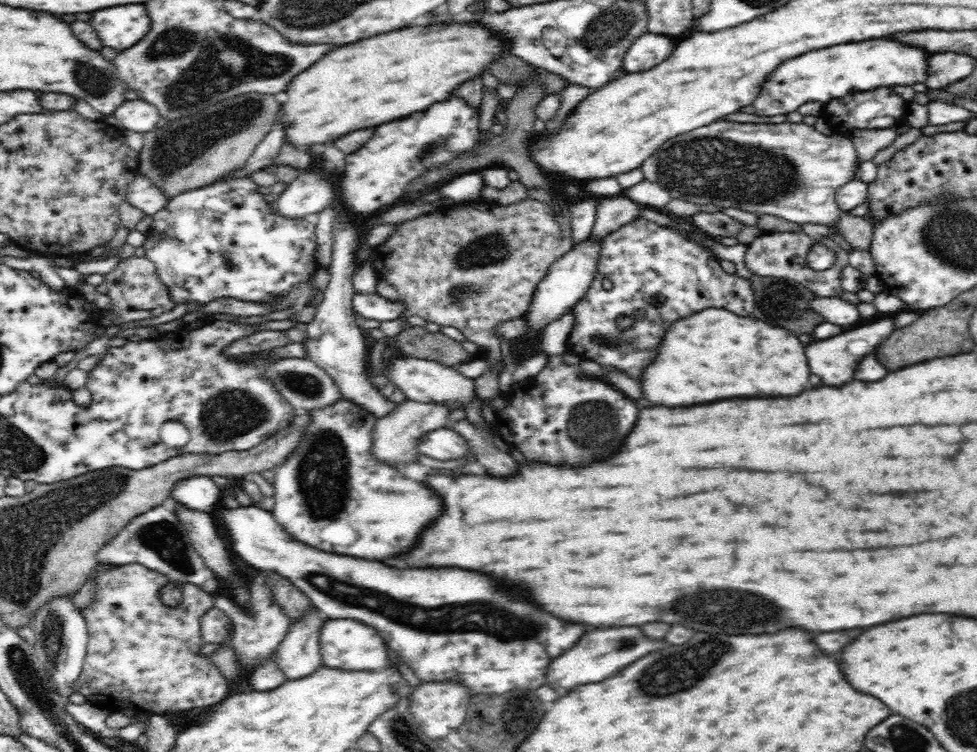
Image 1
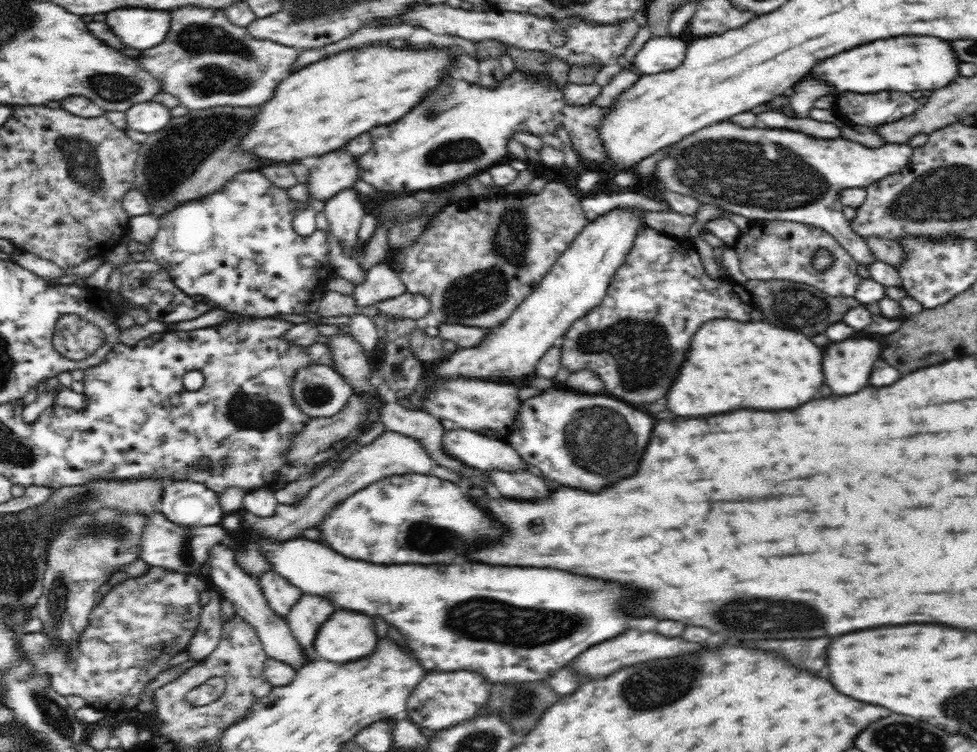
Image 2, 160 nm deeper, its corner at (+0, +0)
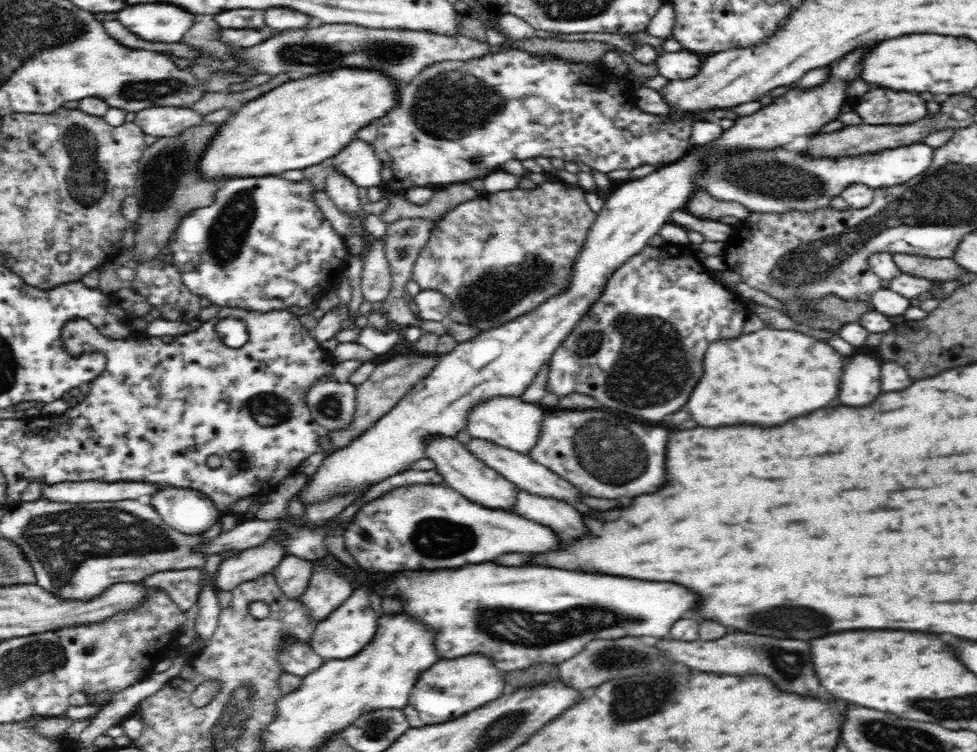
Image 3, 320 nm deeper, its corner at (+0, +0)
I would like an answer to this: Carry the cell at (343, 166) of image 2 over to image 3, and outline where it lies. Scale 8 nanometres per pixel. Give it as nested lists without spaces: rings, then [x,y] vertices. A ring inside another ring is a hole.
[[[354,138],[332,158],[333,168],[350,177],[358,187],[381,187],[383,164],[373,146]]]

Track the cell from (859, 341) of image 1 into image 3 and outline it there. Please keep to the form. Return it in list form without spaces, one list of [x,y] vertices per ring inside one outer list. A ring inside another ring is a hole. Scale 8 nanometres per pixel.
[[[856,354],[848,360],[840,384],[840,402],[846,406],[868,406],[882,394],[880,364],[868,354]]]

